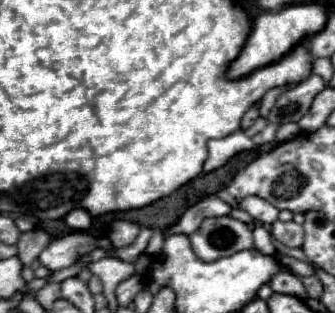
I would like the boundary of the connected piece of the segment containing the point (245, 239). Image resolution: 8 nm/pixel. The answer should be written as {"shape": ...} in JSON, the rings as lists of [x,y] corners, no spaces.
{"shape":[[[205,218],[201,228],[191,234],[191,246],[201,260],[215,262],[217,258],[233,256],[241,250],[251,250],[253,234],[247,224],[235,218]]]}

